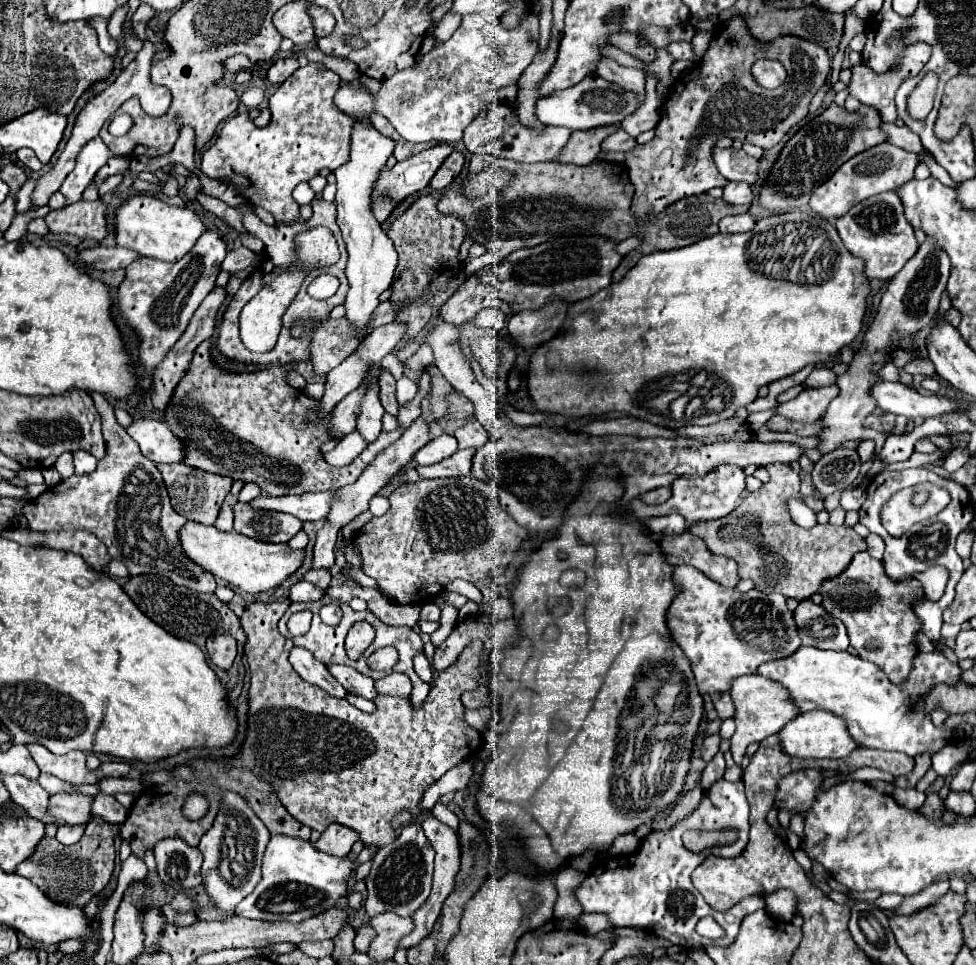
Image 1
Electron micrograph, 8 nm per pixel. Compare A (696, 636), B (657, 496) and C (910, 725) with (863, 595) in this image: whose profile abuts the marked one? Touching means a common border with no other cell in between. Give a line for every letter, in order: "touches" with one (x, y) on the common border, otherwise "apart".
A: apart
B: apart
C: touches (882, 670)

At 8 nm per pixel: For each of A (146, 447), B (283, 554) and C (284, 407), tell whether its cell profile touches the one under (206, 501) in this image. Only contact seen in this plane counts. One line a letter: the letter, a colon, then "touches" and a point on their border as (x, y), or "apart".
A: touches (169, 463)
B: touches (201, 523)
C: touches (207, 471)

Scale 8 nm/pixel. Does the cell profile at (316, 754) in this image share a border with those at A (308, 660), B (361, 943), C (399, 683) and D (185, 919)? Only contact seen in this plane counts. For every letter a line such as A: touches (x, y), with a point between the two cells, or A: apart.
A: touches (308, 681)
B: apart
C: touches (394, 695)
D: apart

